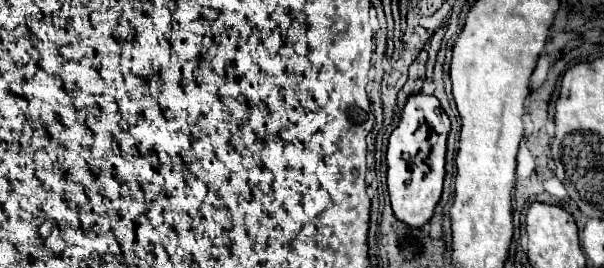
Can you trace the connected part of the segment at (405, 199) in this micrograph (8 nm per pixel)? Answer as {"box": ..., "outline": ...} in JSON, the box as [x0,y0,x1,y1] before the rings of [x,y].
{"box":[388,92,450,226],"outline":[[[418,92],[408,98],[402,120],[394,128],[388,144],[388,190],[392,200],[392,210],[398,220],[408,226],[424,226],[440,200],[444,182],[444,156],[446,138],[450,132],[450,120],[442,110],[436,96]]]}

